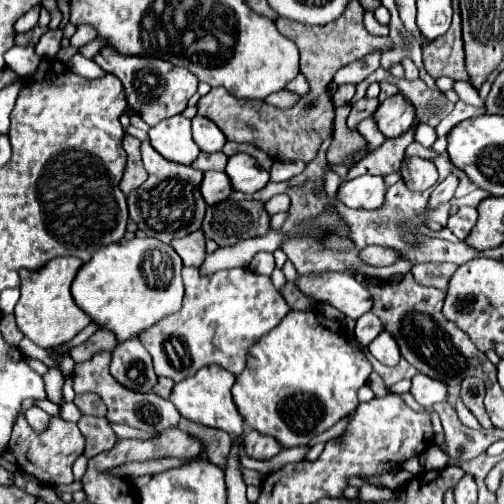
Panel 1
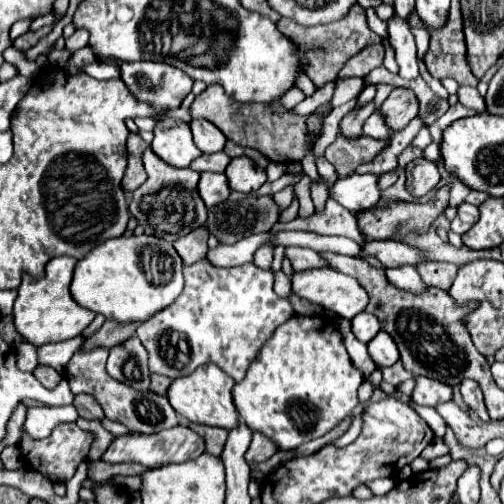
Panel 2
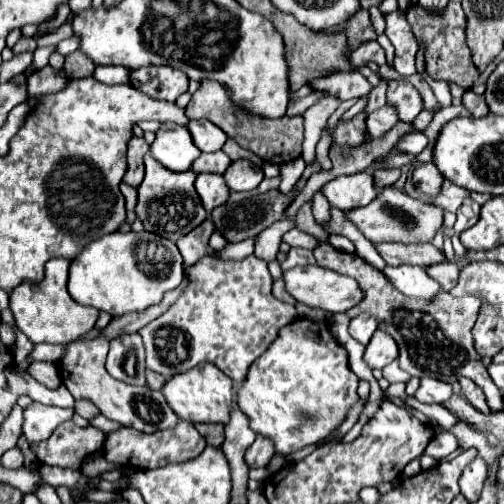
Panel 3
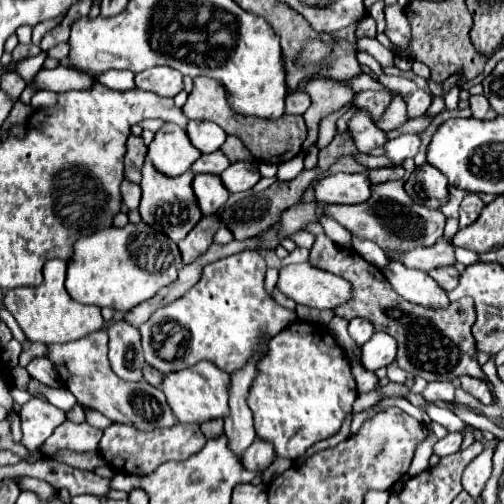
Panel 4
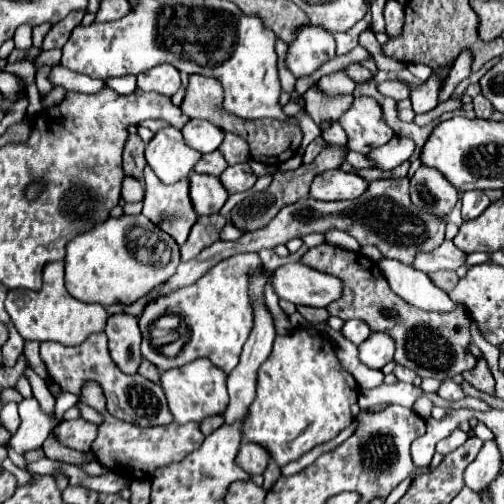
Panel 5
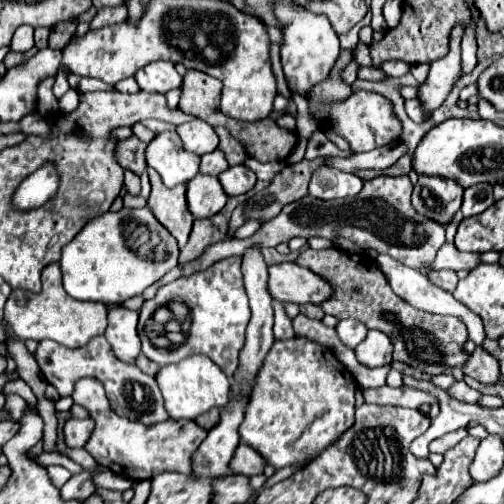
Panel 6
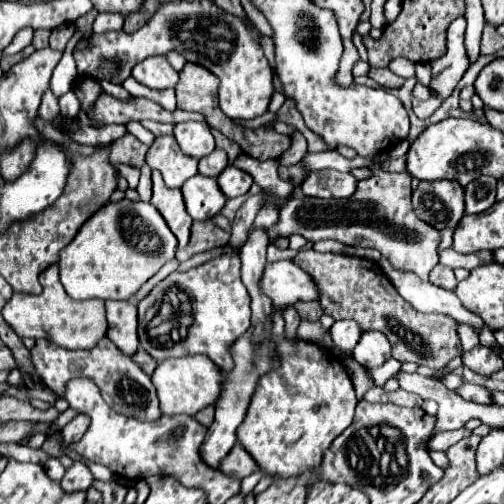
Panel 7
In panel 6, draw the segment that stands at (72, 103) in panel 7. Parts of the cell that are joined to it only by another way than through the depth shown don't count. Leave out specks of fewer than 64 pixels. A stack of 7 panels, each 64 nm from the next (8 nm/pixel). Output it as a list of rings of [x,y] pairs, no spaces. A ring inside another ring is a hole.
[[[70,89],[62,98],[60,98],[58,104],[62,112],[72,112],[79,104],[79,94]]]

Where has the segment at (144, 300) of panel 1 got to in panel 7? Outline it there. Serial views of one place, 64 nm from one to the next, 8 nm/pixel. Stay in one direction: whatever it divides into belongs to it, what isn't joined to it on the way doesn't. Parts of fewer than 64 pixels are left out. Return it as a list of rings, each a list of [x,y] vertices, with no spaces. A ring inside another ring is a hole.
[[[122,200],[118,204],[106,204],[102,210],[96,212],[96,216],[88,218],[84,226],[78,230],[76,238],[60,250],[60,278],[64,284],[64,290],[74,300],[88,300],[88,298],[100,298],[100,300],[128,300],[134,296],[144,282],[148,282],[168,260],[172,260],[176,254],[176,236],[168,230],[164,218],[156,208],[148,202],[130,202]]]

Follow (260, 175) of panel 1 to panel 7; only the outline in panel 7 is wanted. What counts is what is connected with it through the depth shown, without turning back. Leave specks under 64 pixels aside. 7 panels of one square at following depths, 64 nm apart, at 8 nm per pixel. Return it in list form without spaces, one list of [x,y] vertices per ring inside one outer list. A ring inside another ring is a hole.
[[[228,166],[220,176],[218,176],[218,184],[220,184],[220,190],[226,194],[226,198],[236,198],[236,196],[242,196],[250,190],[252,186],[252,176],[236,166]]]

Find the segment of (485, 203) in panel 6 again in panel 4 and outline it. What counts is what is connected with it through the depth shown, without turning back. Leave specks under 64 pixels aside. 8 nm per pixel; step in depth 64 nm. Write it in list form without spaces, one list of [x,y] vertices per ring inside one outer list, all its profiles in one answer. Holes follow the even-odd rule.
[[[466,194],[466,198],[460,204],[460,218],[458,218],[458,226],[466,228],[470,226],[482,212],[484,202],[476,196],[476,194]]]

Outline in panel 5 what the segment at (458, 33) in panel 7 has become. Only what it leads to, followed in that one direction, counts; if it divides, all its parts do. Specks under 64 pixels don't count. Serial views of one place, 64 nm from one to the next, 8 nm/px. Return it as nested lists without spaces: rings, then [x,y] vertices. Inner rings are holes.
[[[440,72],[438,76],[430,76],[428,82],[424,82],[422,86],[410,84],[410,102],[412,102],[412,110],[416,114],[424,114],[432,108],[436,108],[438,104],[438,92],[442,86],[442,80],[448,76],[448,72]]]

